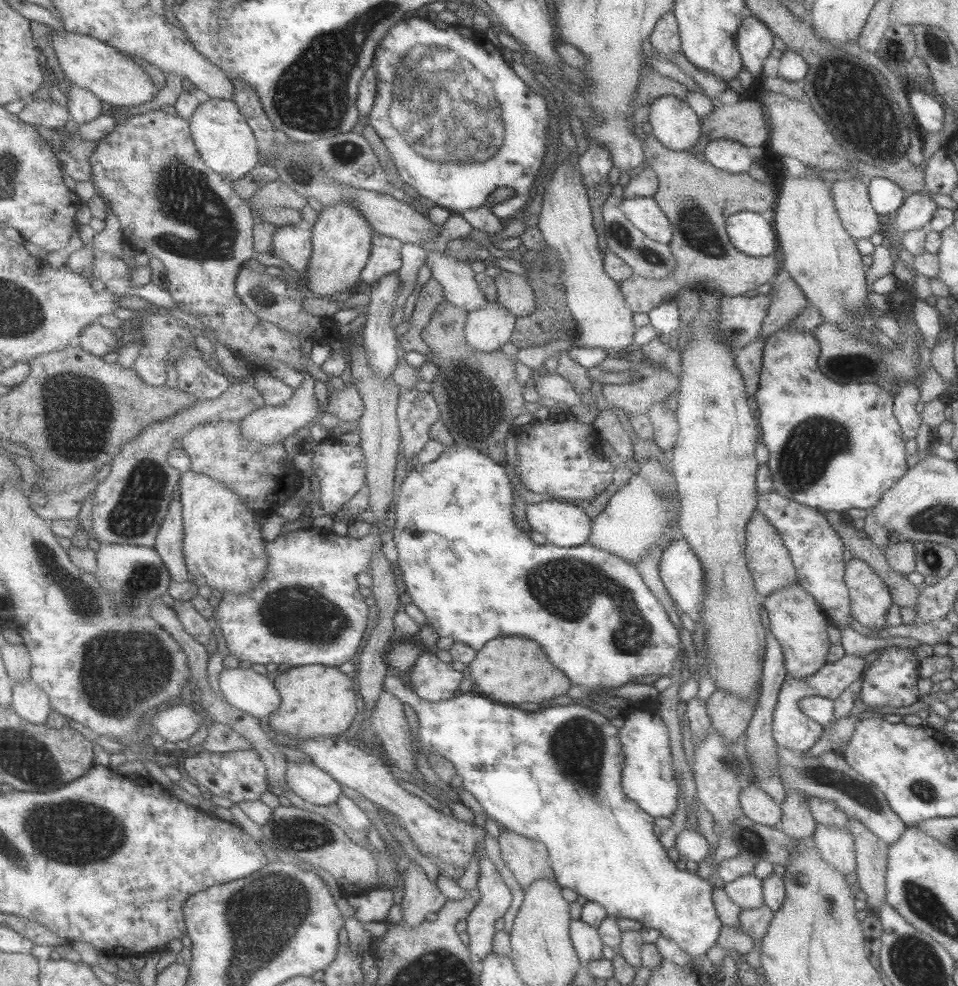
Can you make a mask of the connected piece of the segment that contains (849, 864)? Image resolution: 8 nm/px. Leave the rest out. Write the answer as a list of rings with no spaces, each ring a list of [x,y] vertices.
[[[817,823],[813,840],[824,860],[844,876],[856,871],[857,856],[850,829]]]

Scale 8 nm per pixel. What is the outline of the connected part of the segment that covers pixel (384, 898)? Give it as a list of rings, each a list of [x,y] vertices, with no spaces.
[[[376,889],[368,890],[364,896],[350,896],[348,900],[359,921],[386,922],[399,899],[397,890]]]

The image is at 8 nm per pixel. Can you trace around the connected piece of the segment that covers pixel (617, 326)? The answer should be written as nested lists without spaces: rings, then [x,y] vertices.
[[[566,160],[556,168],[556,173],[548,176],[544,199],[544,210],[539,216],[541,227],[550,247],[561,252],[564,261],[564,277],[568,284],[569,305],[580,326],[578,345],[603,348],[614,354],[630,354],[634,336],[634,312],[628,307],[620,282],[612,280],[603,264],[597,229],[594,225],[594,210],[590,189],[585,184],[579,165]]]

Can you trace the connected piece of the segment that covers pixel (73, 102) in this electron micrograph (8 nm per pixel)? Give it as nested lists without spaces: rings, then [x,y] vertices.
[[[74,84],[68,94],[68,107],[78,126],[96,120],[104,112],[104,101],[91,90]]]

